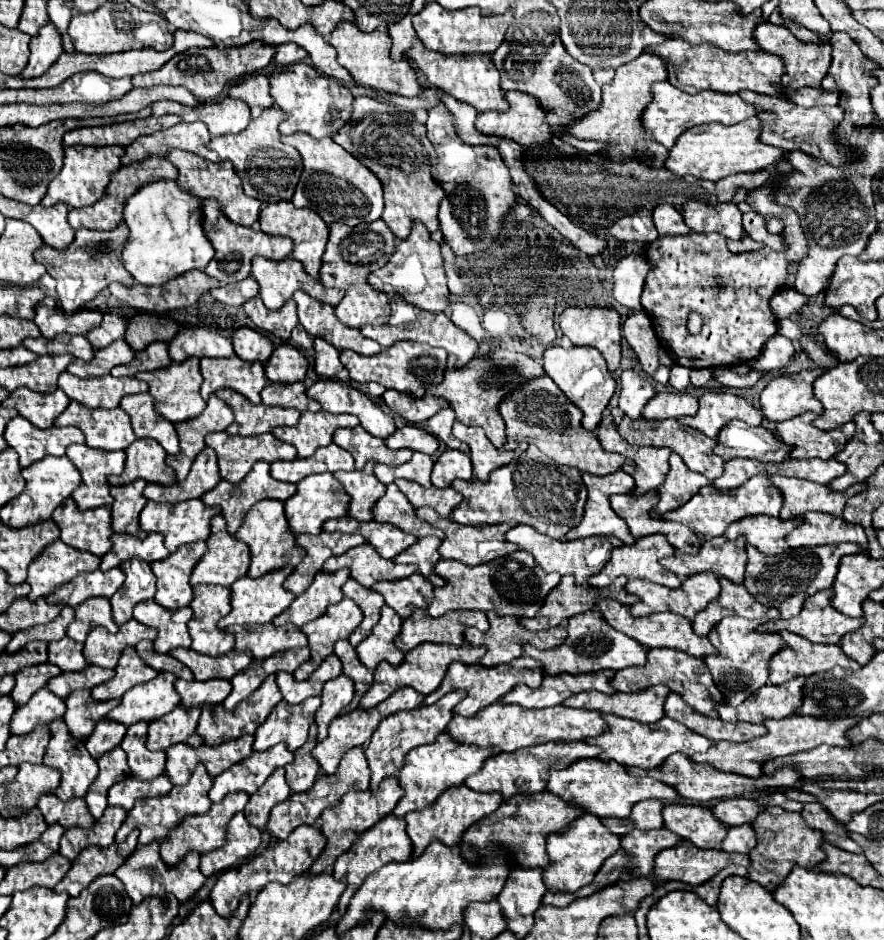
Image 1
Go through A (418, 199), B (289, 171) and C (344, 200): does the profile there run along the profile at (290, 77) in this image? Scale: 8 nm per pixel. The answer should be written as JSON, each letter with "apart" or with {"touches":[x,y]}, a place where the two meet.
{"A":{"touches":[347,120]},"B":{"touches":[283,120]},"C":{"touches":[306,134]}}

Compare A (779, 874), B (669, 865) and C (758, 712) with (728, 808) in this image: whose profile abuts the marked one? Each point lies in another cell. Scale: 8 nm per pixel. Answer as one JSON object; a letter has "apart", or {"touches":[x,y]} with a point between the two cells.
{"A":{"touches":[757,814]},"B":"apart","C":"apart"}

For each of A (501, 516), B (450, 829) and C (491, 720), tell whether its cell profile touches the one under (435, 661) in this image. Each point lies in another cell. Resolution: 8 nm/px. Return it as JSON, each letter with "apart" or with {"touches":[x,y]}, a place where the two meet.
{"A":"apart","B":"apart","C":"apart"}

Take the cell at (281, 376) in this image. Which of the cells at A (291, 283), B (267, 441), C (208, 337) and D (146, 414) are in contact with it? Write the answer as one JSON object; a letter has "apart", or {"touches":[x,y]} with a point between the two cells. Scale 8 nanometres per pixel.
{"A":"apart","B":"apart","C":"apart","D":"apart"}

